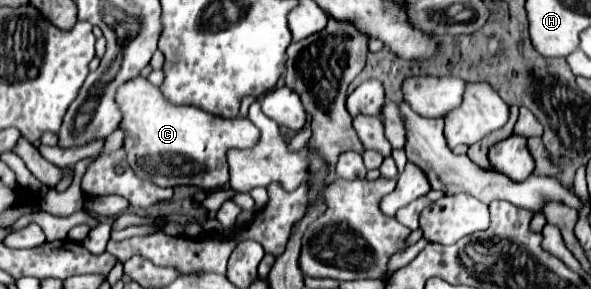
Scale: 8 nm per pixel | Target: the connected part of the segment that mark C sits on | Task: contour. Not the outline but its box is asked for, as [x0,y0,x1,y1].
[116,76,260,190]

